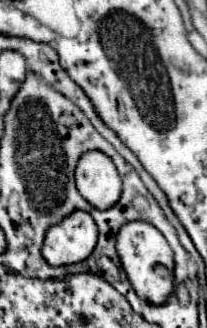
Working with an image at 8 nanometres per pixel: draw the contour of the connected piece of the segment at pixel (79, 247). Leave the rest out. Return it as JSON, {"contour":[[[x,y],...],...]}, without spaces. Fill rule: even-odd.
{"contour":[[[71,213],[63,225],[47,231],[41,253],[53,267],[65,267],[85,261],[97,245],[97,225],[89,213]]]}

